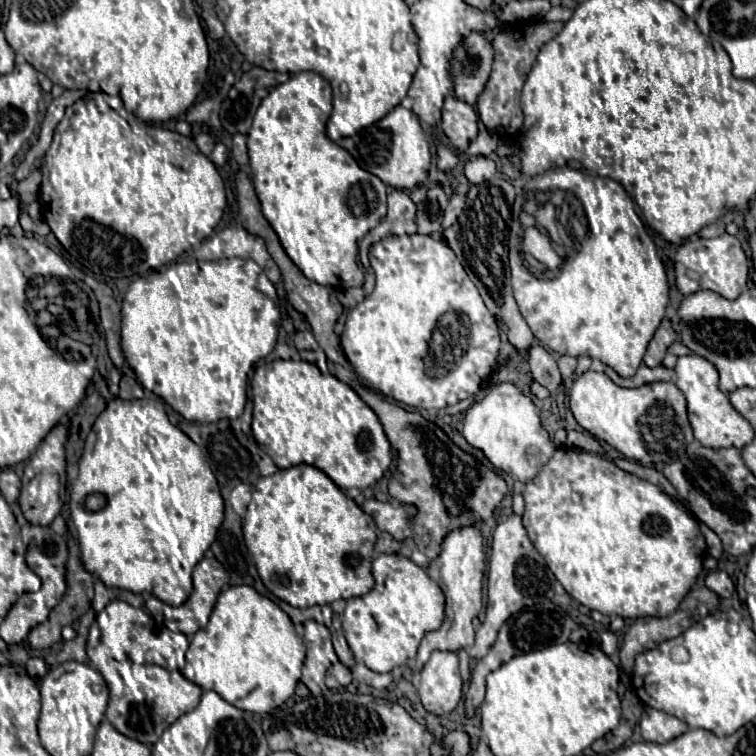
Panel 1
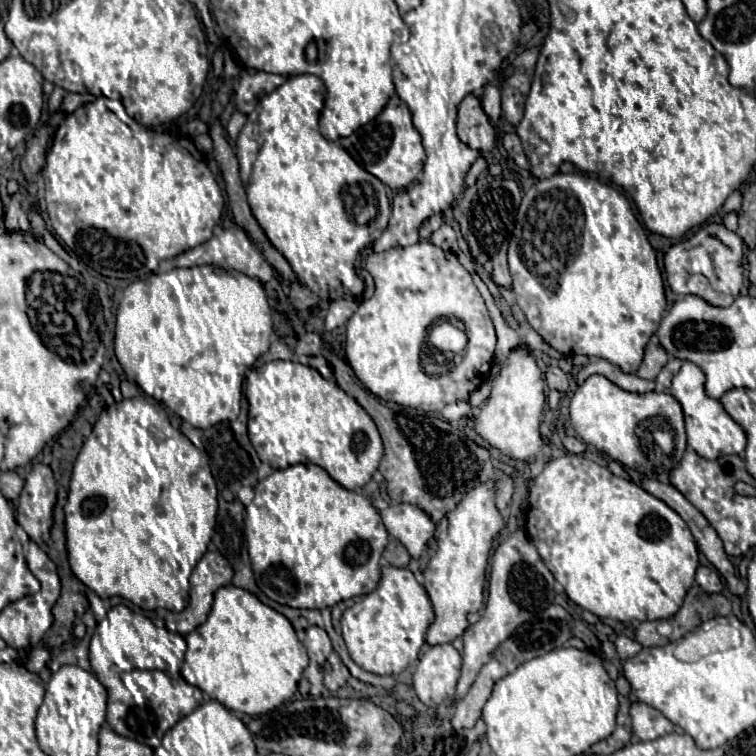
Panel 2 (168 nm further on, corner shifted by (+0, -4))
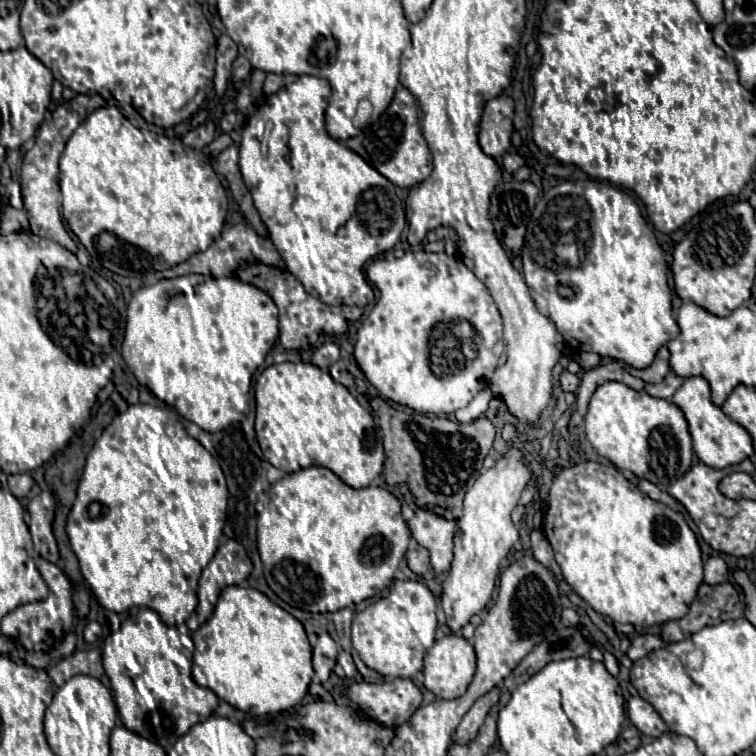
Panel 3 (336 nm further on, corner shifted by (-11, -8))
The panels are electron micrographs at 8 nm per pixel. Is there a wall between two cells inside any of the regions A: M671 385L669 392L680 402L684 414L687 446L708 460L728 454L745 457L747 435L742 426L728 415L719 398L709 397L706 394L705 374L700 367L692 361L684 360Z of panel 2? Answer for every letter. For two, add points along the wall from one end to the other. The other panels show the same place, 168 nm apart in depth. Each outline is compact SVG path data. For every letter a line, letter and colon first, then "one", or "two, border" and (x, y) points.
A: one

